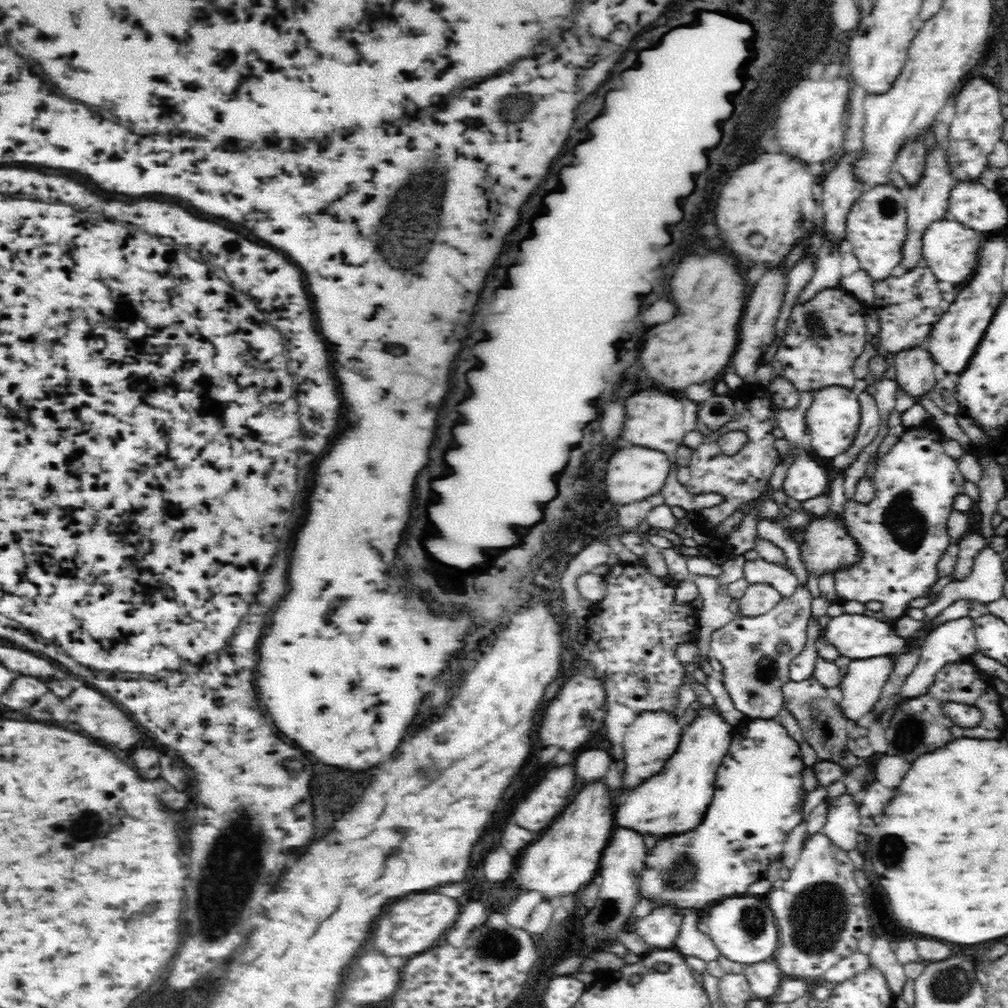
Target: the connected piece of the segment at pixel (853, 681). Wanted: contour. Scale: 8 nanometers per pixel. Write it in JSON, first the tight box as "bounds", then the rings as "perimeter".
{"bounds":[839,656,895,727],"perimeter":[[[891,656],[851,660],[840,686],[844,696],[839,702],[839,709],[850,727],[856,726],[860,718],[873,714],[894,666],[895,660]]]}

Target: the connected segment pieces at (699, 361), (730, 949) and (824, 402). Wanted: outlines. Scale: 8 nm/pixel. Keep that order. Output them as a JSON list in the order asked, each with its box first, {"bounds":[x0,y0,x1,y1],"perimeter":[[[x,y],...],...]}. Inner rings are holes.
[{"bounds":[640,254,744,392],"perimeter":[[[710,254],[706,258],[688,256],[676,268],[674,278],[670,280],[672,296],[678,304],[678,314],[664,324],[654,326],[646,334],[646,344],[640,354],[640,364],[644,366],[650,382],[666,392],[684,392],[692,384],[704,384],[722,374],[722,370],[730,364],[730,358],[736,350],[738,342],[738,322],[744,310],[744,282],[736,272],[734,262],[724,254]]]},{"bounds":[704,894,779,965],"perimeter":[[[747,894],[726,898],[706,911],[704,921],[709,928],[708,936],[728,960],[747,965],[774,960],[779,932],[776,917],[763,897]]]},{"bounds":[806,386,861,458],"perimeter":[[[837,386],[813,392],[813,402],[806,414],[811,445],[816,456],[834,458],[847,452],[856,438],[861,422],[860,399],[852,390]]]}]

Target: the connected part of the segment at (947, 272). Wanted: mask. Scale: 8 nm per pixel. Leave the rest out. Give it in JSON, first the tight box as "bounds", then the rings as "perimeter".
{"bounds":[922,219,984,284],"perimeter":[[[942,219],[930,224],[922,238],[922,256],[926,256],[928,268],[934,272],[936,280],[950,284],[966,284],[976,272],[979,265],[979,250],[984,244],[984,235],[976,233],[972,228],[966,228],[958,221]]]}

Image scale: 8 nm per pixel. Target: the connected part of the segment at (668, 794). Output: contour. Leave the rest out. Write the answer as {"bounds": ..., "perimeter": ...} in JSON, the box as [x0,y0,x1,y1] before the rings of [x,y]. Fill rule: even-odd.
{"bounds":[616,705,735,838],"perimeter":[[[703,705],[697,710],[696,718],[681,732],[680,742],[662,770],[648,778],[644,786],[638,786],[634,792],[630,792],[628,798],[616,808],[616,824],[632,827],[643,836],[656,838],[695,827],[712,802],[717,770],[725,754],[728,754],[735,728],[724,718],[717,705]]]}

